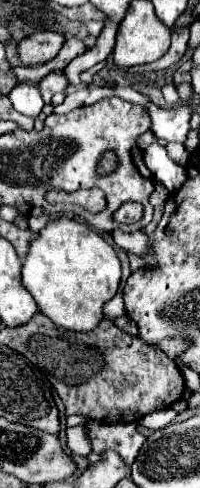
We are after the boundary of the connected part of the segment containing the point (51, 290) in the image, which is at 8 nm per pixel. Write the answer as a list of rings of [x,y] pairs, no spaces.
[[[57,217],[37,233],[37,237],[29,243],[29,251],[21,269],[21,283],[33,295],[39,309],[55,325],[69,331],[93,331],[93,327],[97,327],[99,321],[103,319],[103,305],[117,293],[119,281],[121,263],[115,249],[89,225],[69,217]]]

